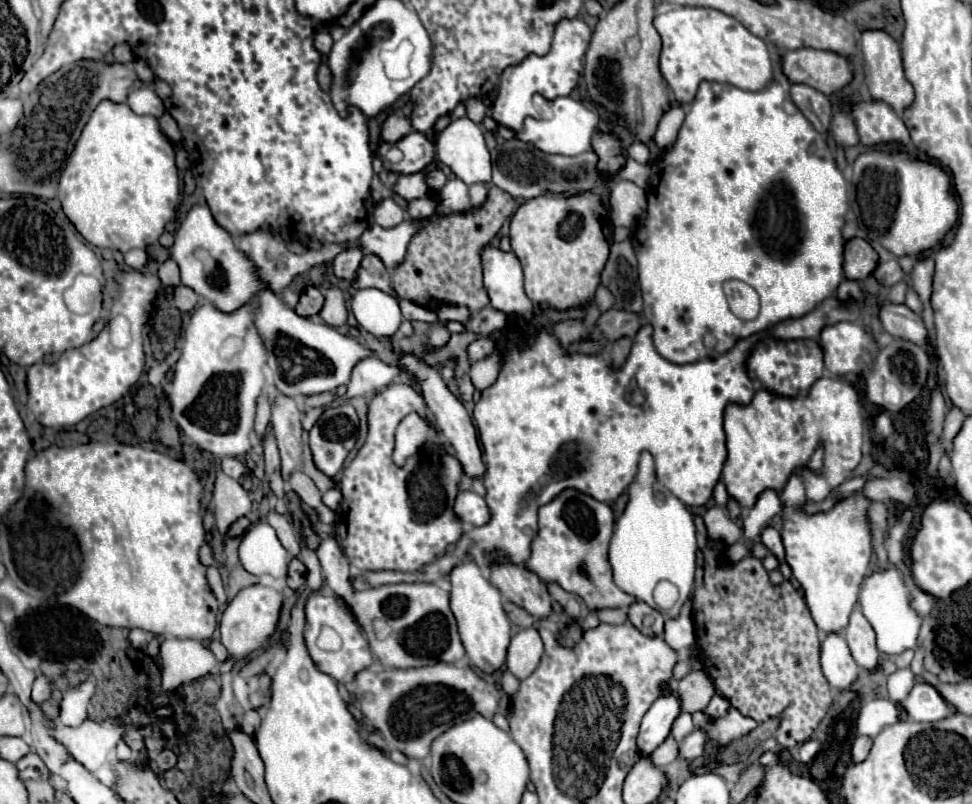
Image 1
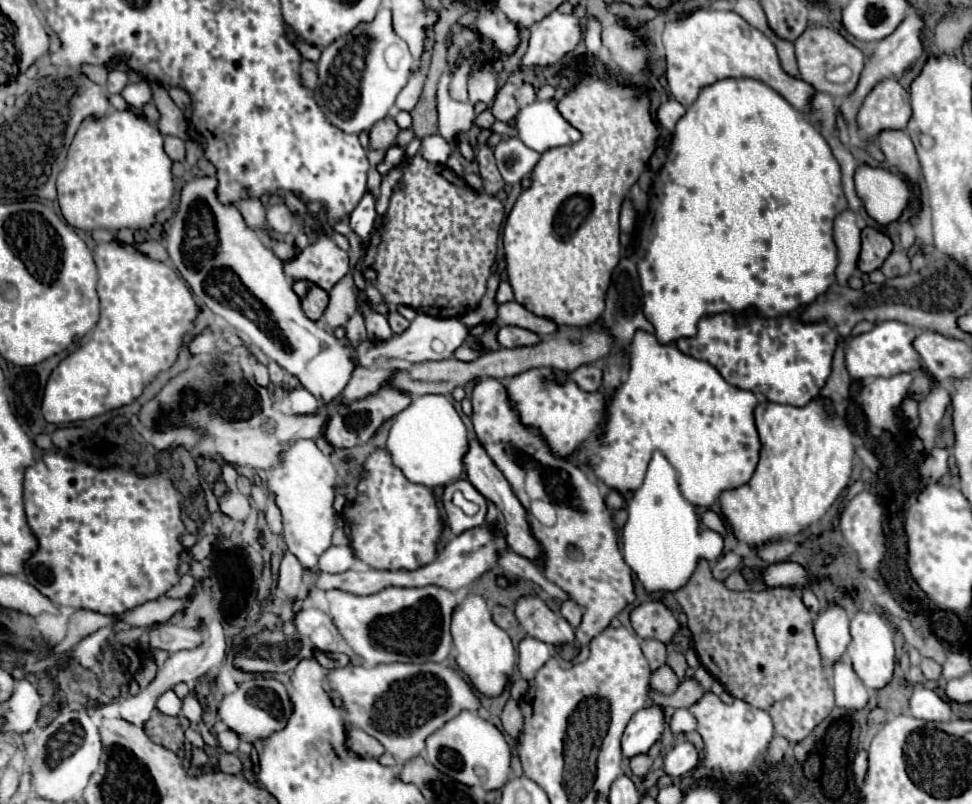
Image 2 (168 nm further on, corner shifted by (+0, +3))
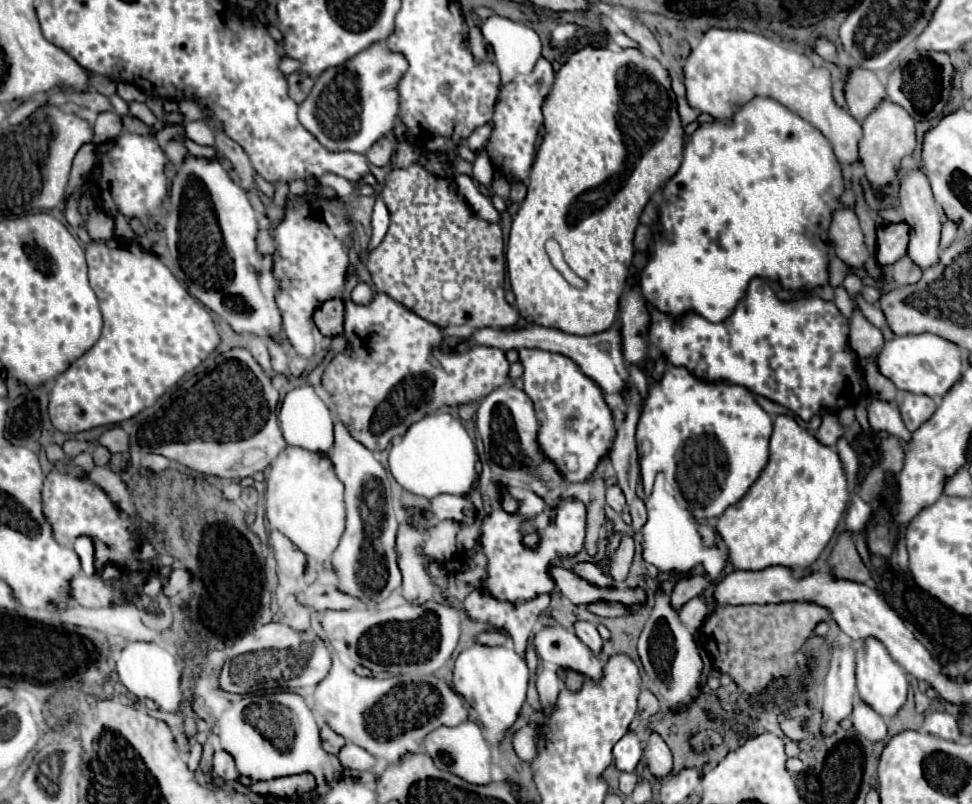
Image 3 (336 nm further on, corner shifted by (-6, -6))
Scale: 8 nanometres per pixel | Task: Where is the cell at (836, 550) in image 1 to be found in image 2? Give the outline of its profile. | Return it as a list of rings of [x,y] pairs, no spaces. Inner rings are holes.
[[[829,606],[819,614],[815,622],[815,638],[823,658],[823,668],[831,670],[837,660],[845,658],[845,650],[851,642],[849,618],[841,606]]]

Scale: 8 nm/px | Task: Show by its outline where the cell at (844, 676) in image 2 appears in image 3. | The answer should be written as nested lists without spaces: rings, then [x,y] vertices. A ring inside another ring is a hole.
[[[857,699],[855,705],[853,705],[853,713],[851,713],[851,721],[853,721],[853,727],[863,735],[867,737],[869,741],[881,741],[885,735],[887,735],[887,725],[885,725],[885,719],[875,713],[865,701]]]

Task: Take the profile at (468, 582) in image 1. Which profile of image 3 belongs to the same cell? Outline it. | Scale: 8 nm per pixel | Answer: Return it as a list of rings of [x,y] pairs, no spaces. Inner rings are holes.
[[[473,641],[455,659],[453,689],[477,711],[485,737],[491,743],[501,741],[505,731],[515,723],[519,709],[525,703],[529,679],[531,675],[523,657],[517,655],[511,647],[489,647]]]

